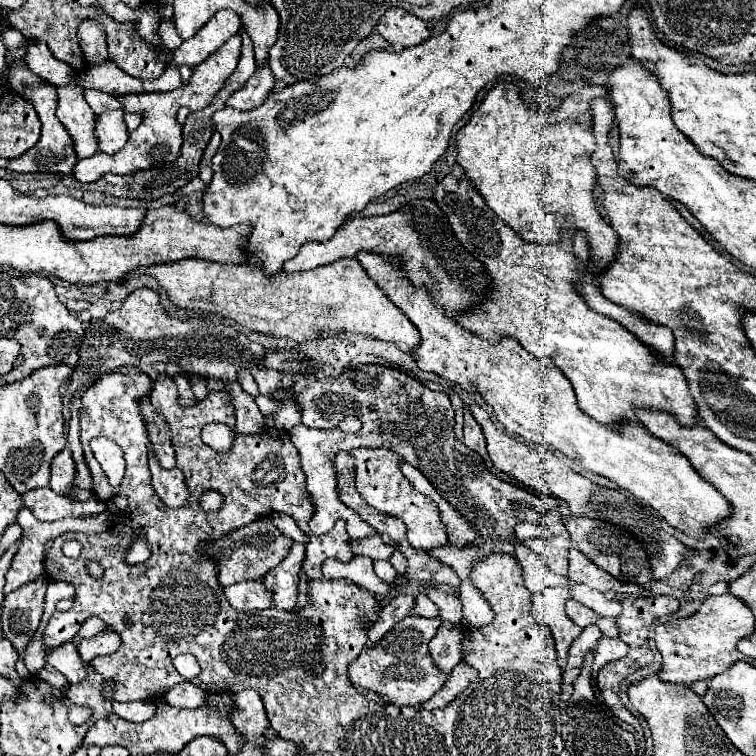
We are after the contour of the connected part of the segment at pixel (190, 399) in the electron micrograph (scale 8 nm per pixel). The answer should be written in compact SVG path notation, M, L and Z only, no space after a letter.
M179 375L179 401L181 405L195 405L195 395L191 393L191 385L187 381L187 377Z

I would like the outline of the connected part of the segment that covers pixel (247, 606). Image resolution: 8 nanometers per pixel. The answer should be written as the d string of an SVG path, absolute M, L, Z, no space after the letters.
M261 581L235 583L223 587L223 593L235 611L255 611L271 607L271 595L263 589Z

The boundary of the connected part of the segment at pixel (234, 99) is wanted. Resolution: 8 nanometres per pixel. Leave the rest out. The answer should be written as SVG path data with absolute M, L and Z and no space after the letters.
M265 63L259 71L253 73L253 77L239 91L231 95L231 99L225 101L225 105L231 109L239 109L239 111L251 111L267 99L269 91L273 89L273 83L275 79Z

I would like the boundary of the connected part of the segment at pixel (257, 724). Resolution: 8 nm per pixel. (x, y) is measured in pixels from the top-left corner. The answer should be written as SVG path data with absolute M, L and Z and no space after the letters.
M252 689L233 693L235 697L235 713L231 713L231 721L235 721L235 729L245 741L261 741L261 735L270 727L265 717L265 707L259 694Z

